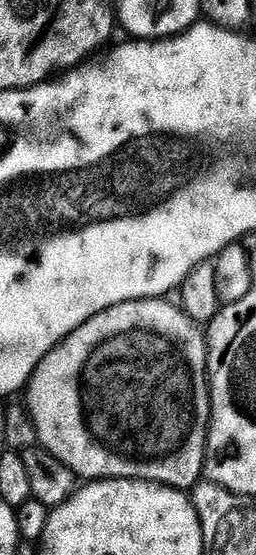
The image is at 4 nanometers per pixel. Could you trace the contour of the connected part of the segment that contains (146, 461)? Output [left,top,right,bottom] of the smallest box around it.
[27,299,211,489]

